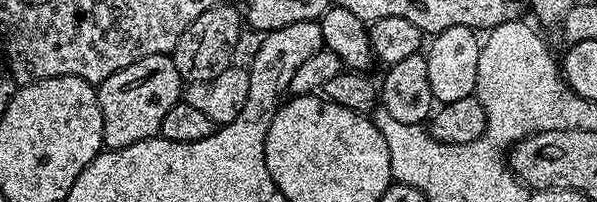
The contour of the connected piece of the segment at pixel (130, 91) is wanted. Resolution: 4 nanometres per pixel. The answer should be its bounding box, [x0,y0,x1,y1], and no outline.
[97,54,183,148]

